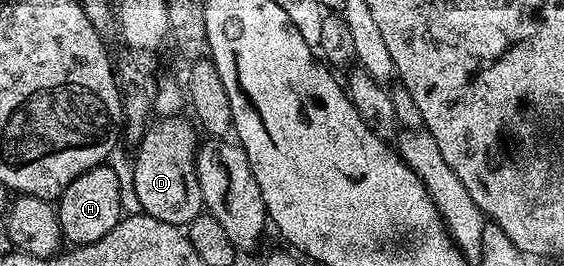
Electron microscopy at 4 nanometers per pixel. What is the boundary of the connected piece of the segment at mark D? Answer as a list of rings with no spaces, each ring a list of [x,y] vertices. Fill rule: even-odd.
[[[182,115],[156,119],[137,142],[133,152],[133,195],[142,211],[161,222],[186,226],[204,211],[201,186],[197,182],[195,154],[197,128]]]

